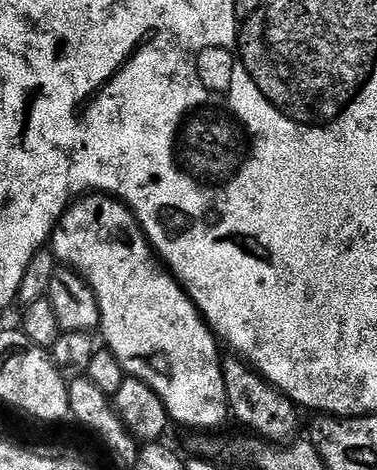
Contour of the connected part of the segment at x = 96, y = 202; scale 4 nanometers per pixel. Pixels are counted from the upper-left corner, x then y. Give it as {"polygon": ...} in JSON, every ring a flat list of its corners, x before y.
{"polygon":[[88,193,74,200,55,226,53,247,54,243,56,257,73,270,80,271,87,278,84,279,86,286,96,295,106,350,117,357,124,376,144,382,161,399,176,424,195,427,191,429,215,429,211,427,228,422,227,390,217,336,203,320,183,286,166,266,161,265,127,204,102,193]]}

